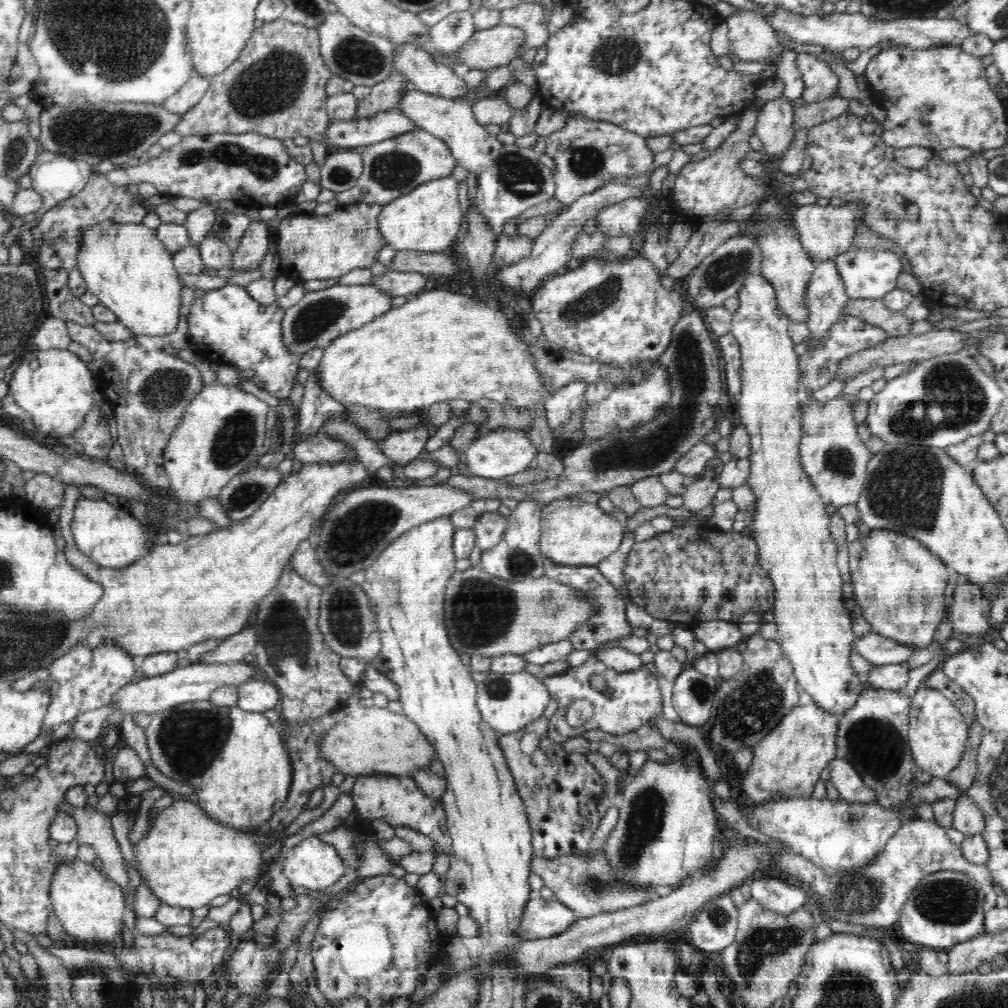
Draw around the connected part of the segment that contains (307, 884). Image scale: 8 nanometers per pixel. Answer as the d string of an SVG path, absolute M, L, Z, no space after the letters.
M309 835L290 849L283 873L292 886L324 890L344 876L344 861L334 846Z

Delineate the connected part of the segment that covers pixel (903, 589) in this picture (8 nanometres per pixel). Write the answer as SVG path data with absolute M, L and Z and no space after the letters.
M871 530L868 536L861 535L861 537L849 543L848 550L848 562L851 574L851 584L853 586L853 596L854 599L857 600L858 606L860 606L861 611L863 612L863 617L871 624L872 631L886 637L887 639L892 639L904 645L912 646L912 648L919 649L929 647L929 644L932 642L935 633L942 623L942 618L945 612L945 590L947 581L949 580L950 570L944 562L942 562L942 559L936 557L935 554L920 541L911 538L908 535L893 532L892 530Z

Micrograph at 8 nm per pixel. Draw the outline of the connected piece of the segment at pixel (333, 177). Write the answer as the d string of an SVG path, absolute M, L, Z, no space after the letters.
M333 149L320 164L321 187L335 193L344 192L357 186L363 173L363 158L358 151Z

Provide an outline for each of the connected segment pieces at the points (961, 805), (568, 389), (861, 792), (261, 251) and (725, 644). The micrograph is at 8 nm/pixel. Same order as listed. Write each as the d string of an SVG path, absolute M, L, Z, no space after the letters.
M962 794L956 799L953 810L952 826L964 835L975 835L985 829L984 813L967 794Z
M582 381L570 382L560 391L554 392L546 398L546 418L552 433L572 420L574 412L579 409L584 401L587 386L588 383Z
M836 757L829 764L831 781L839 792L839 798L848 802L872 803L876 791L866 786L856 769L842 757Z
M252 220L242 237L240 246L232 252L230 267L246 271L258 269L268 252L269 240L269 228L262 221Z
M726 620L704 621L693 630L695 638L701 640L709 652L735 648L746 636L740 633L739 625Z

